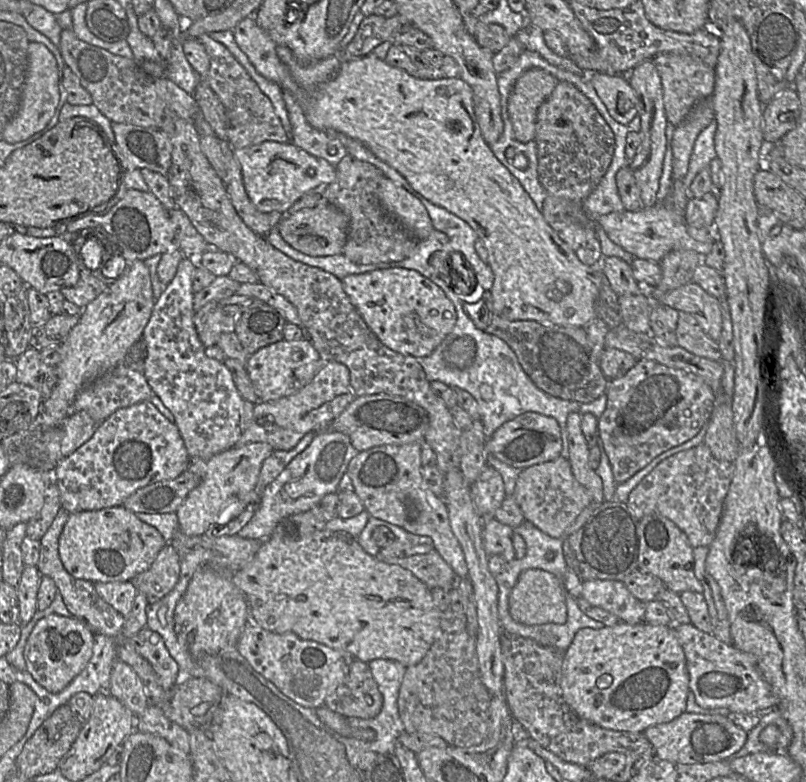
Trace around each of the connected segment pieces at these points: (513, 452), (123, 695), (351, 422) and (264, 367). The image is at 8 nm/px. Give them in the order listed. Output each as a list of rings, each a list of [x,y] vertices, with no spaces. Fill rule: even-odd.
[[[526,412],[500,426],[486,439],[484,449],[486,457],[492,455],[507,465],[525,469],[561,456],[560,427],[557,421],[551,417],[535,412]]]
[[[118,657],[114,660],[110,672],[109,694],[138,716],[149,703],[140,677]]]
[[[375,394],[356,396],[323,430],[346,434],[353,447],[360,452],[387,444],[422,443],[428,427],[429,416],[418,404],[399,396]]]
[[[309,339],[281,340],[248,356],[245,369],[259,402],[269,402],[292,395],[310,383],[325,362]]]

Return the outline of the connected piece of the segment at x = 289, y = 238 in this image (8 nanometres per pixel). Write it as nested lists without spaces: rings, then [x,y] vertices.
[[[325,204],[284,214],[276,228],[290,246],[309,256],[342,254],[348,235],[348,218],[342,211]]]

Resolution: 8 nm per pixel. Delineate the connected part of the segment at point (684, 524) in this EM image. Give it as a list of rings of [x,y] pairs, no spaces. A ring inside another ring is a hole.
[[[702,442],[661,461],[631,491],[626,505],[638,520],[655,513],[670,519],[686,534],[693,549],[709,546],[716,535],[734,470],[734,461],[714,458]]]

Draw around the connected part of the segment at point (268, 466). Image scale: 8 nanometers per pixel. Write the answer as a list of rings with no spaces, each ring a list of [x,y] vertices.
[[[316,432],[307,433],[291,450],[275,450],[271,456],[263,461],[255,489],[259,499],[265,488],[278,477],[284,467],[289,464],[295,456],[310,445],[315,436]]]

